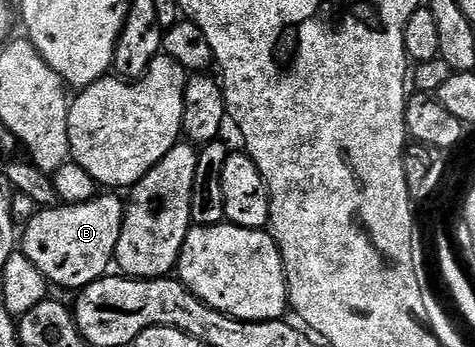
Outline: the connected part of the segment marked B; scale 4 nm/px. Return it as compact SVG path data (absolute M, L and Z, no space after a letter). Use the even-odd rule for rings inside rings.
M98 193L91 201L86 203L71 203L58 207L47 207L38 210L31 222L24 224L23 234L19 239L20 250L36 265L46 280L57 287L66 287L72 293L80 292L82 287L91 285L96 279L102 279L110 270L114 262L119 233L123 229L126 204L117 193Z

